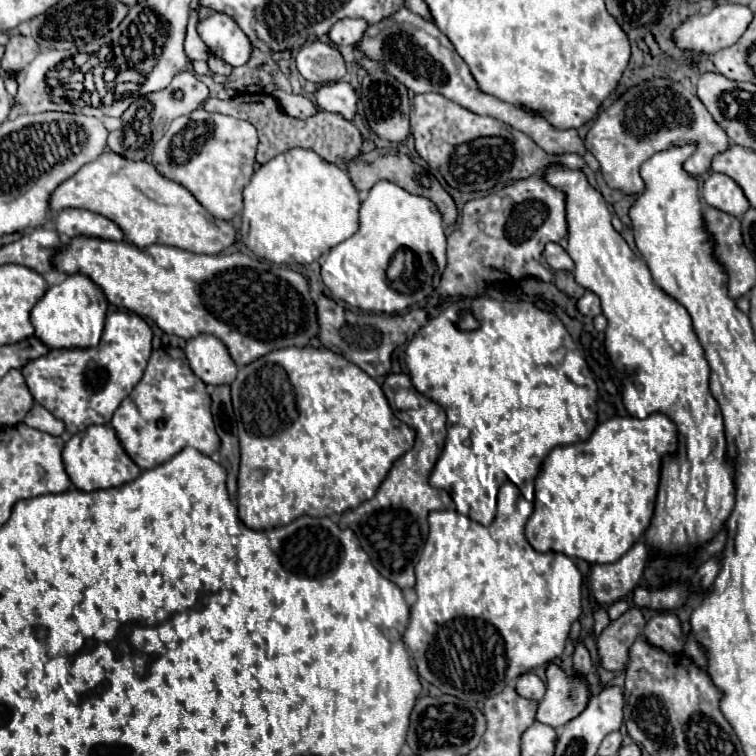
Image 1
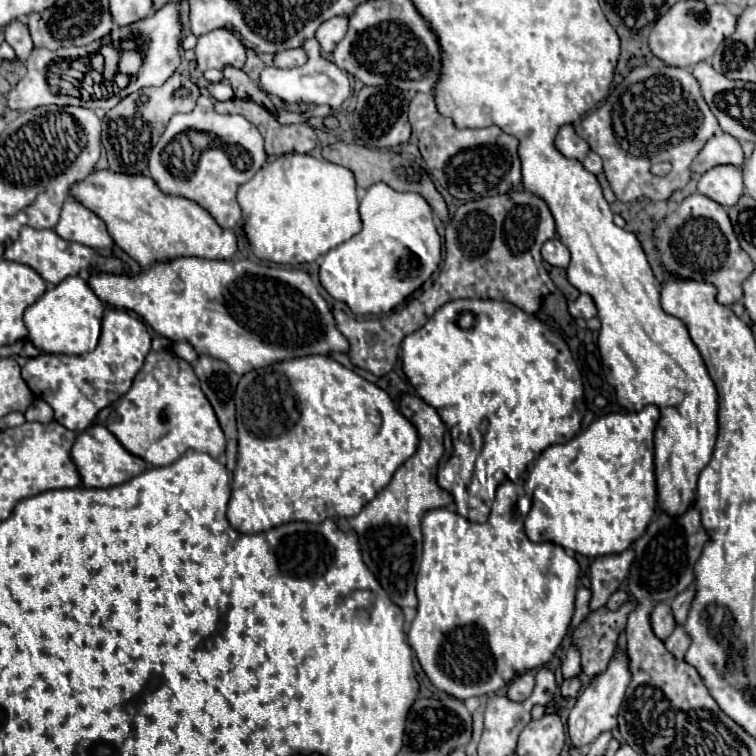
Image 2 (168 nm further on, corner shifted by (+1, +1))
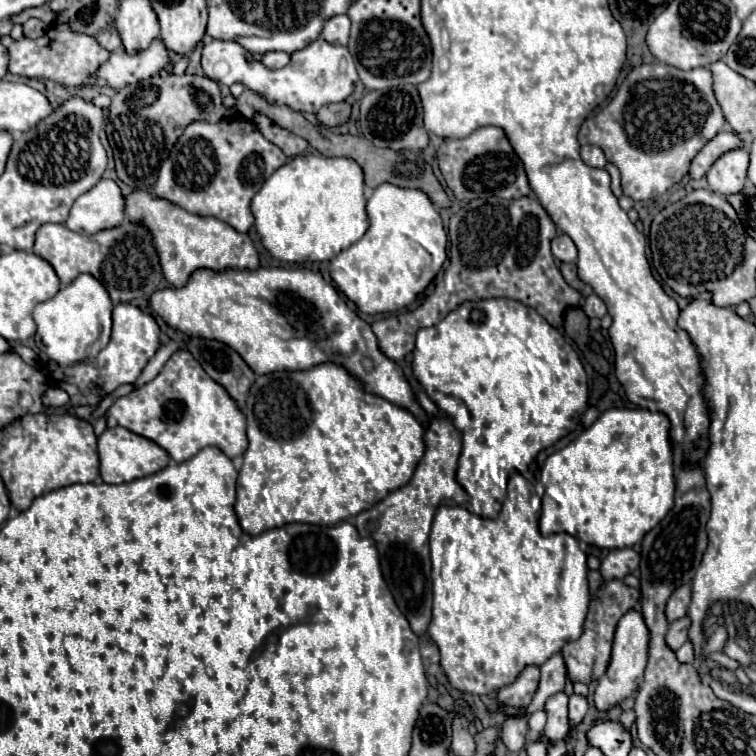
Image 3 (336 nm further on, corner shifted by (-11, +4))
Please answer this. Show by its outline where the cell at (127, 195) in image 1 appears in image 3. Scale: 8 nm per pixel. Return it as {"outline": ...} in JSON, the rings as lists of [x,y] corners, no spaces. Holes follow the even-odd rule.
{"outline":[[[136,190],[126,198],[126,214],[132,222],[144,224],[152,236],[160,256],[164,278],[174,286],[186,286],[188,278],[200,270],[256,270],[260,266],[258,252],[248,234],[234,230],[230,224],[210,218],[210,216],[196,216],[180,206],[174,206],[162,198],[156,198],[148,190]]]}

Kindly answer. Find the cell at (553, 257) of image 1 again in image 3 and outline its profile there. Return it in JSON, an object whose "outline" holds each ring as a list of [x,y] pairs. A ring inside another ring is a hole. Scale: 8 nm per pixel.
{"outline":[[[558,234],[552,240],[552,254],[560,262],[576,262],[576,246],[566,234]]]}

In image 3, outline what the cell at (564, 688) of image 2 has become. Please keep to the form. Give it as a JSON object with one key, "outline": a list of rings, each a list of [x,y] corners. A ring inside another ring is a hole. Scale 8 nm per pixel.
{"outline":[[[572,694],[570,696],[570,706],[568,706],[568,718],[570,718],[570,726],[568,726],[568,734],[566,734],[566,740],[570,738],[572,730],[582,722],[584,714],[588,710],[588,702],[584,696],[578,696],[578,694]]]}

